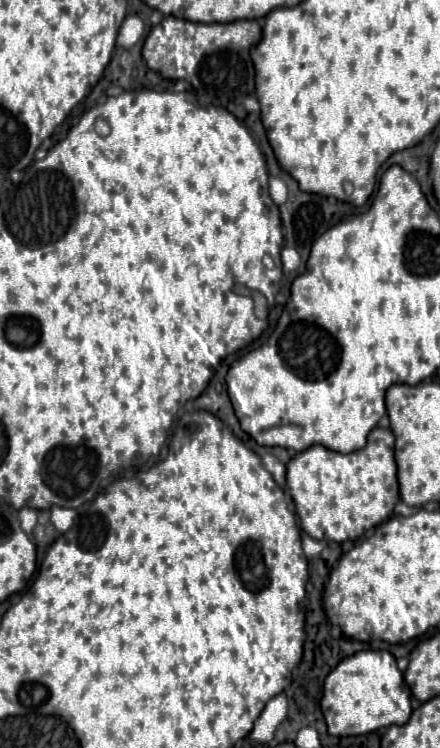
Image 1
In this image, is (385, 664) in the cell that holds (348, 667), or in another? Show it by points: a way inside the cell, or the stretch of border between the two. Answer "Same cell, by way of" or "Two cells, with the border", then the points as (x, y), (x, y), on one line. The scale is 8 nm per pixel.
Same cell, by way of (379, 671)

